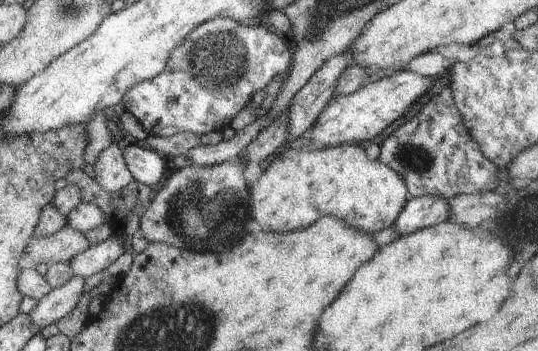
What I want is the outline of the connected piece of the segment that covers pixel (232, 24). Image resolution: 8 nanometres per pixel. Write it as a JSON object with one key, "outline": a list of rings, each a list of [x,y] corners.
{"outline":[[[212,18],[210,21],[196,26],[195,30],[192,31],[191,34],[188,34],[186,39],[184,39],[179,46],[175,47],[175,50],[172,50],[166,70],[164,70],[160,75],[157,75],[154,79],[143,81],[137,86],[132,87],[131,90],[127,91],[126,97],[123,98],[125,111],[130,112],[140,122],[140,125],[142,125],[148,136],[173,136],[180,132],[188,132],[200,137],[201,135],[210,133],[210,131],[224,130],[229,127],[232,119],[234,119],[235,115],[238,115],[238,112],[242,108],[246,107],[246,105],[252,104],[252,98],[256,93],[263,91],[266,85],[268,85],[268,83],[274,79],[278,73],[283,74],[284,71],[288,71],[288,69],[290,69],[288,65],[290,65],[292,58],[293,57],[290,57],[290,51],[286,49],[286,43],[284,43],[278,35],[274,35],[272,31],[268,31],[265,24],[259,27],[244,26],[240,21],[232,18]]]}

